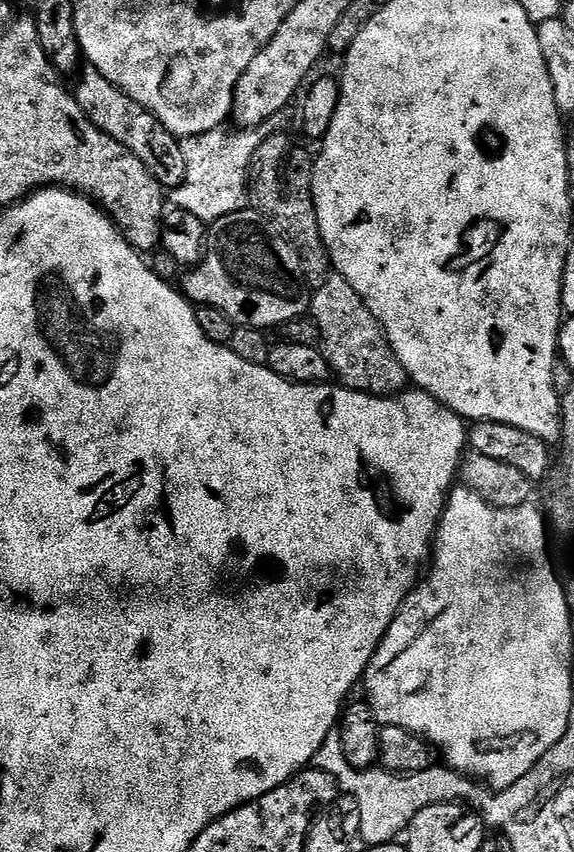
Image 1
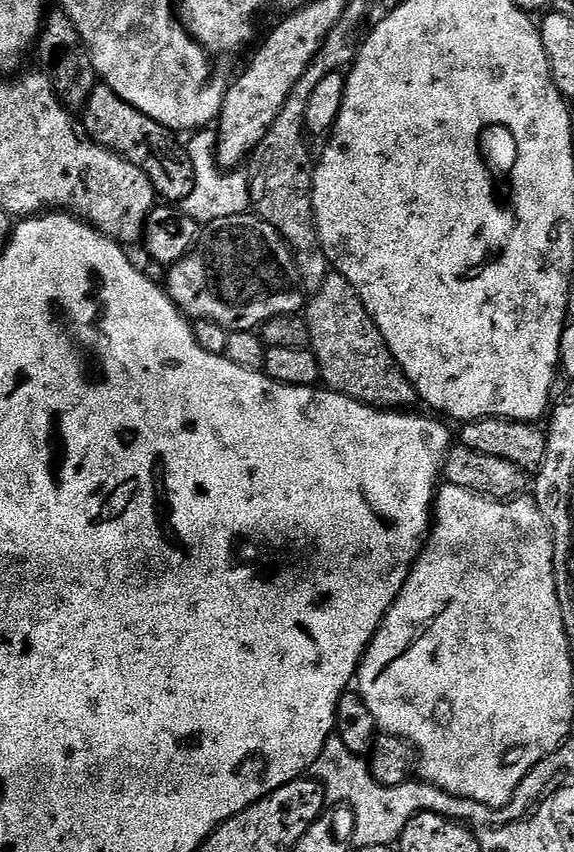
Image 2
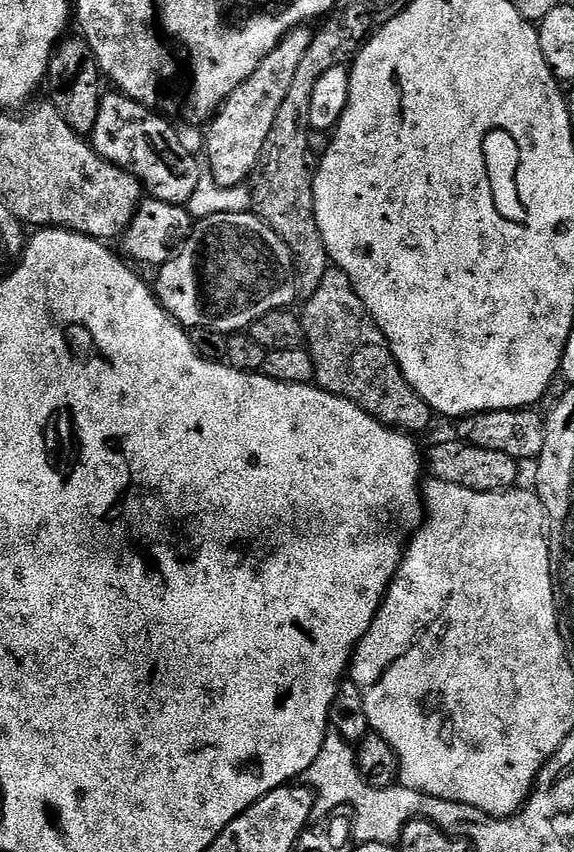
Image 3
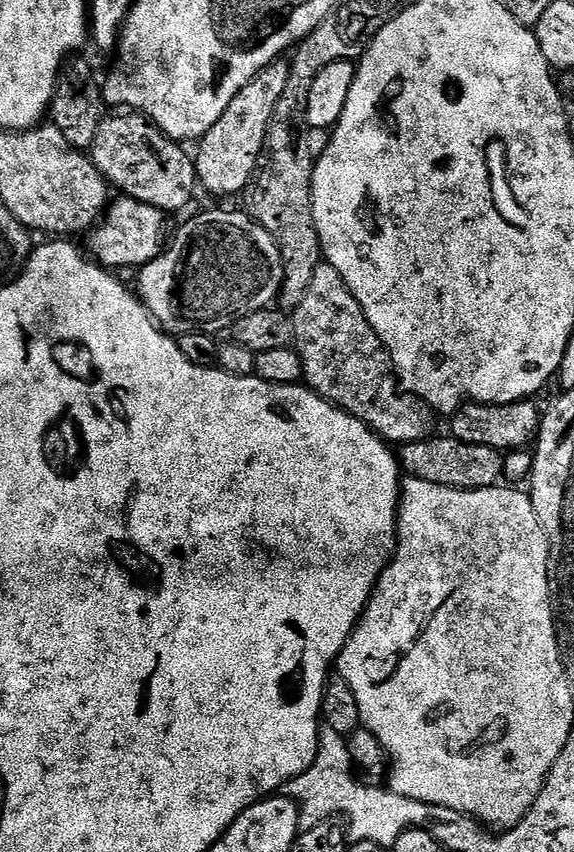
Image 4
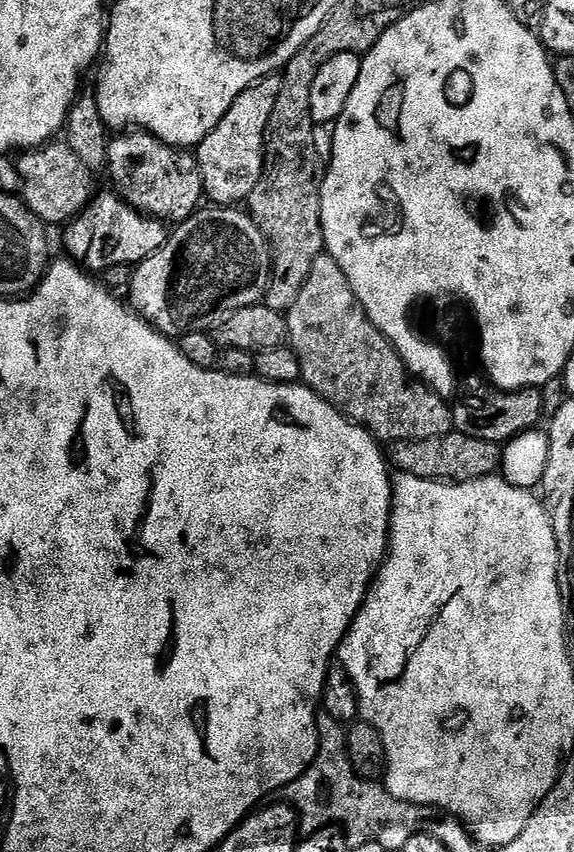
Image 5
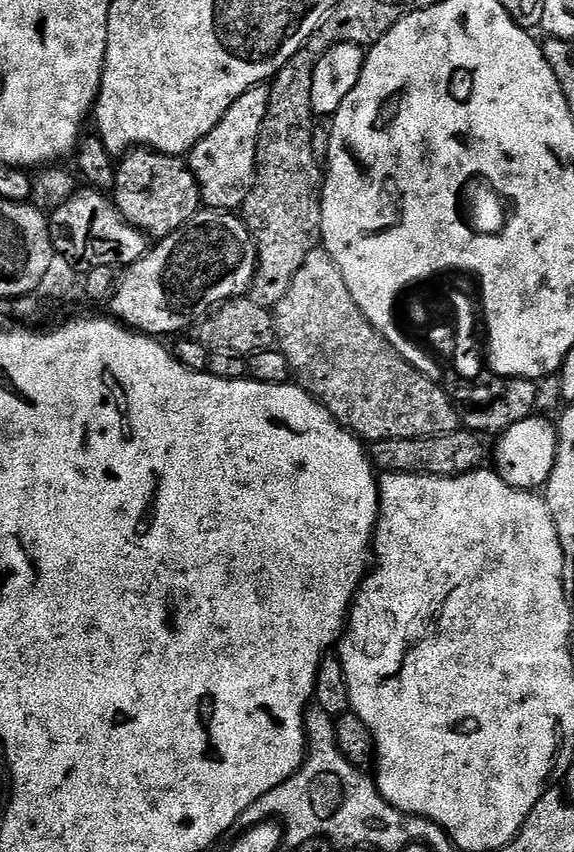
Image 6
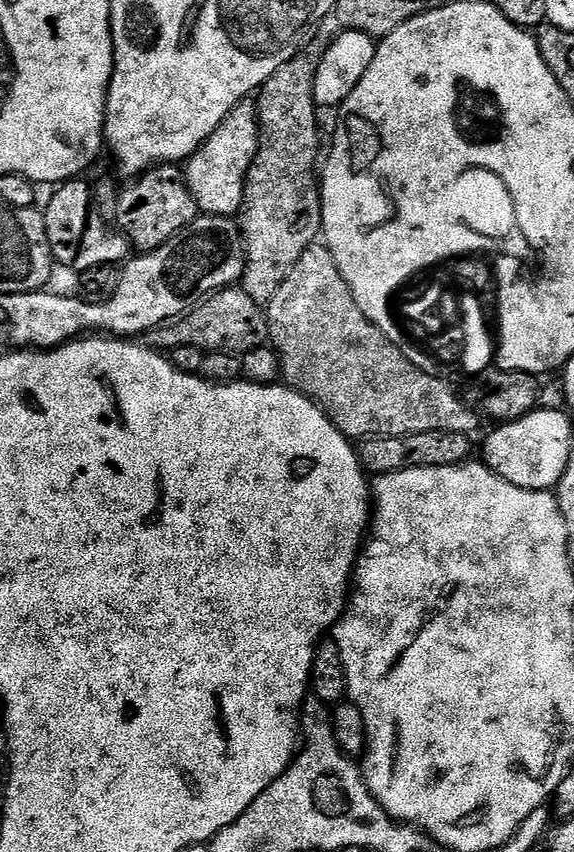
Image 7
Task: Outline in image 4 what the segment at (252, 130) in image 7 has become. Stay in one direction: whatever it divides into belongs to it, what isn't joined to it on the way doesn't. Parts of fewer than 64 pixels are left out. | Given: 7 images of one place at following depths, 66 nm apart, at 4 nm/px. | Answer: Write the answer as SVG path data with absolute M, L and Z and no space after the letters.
M277 62L266 66L242 90L238 98L226 106L226 114L210 126L210 130L198 141L197 152L194 152L196 175L199 183L208 192L216 196L236 196L244 187L253 183L261 167L262 157L268 143L268 127L278 98L286 91L286 82L290 82L290 67L287 63Z

